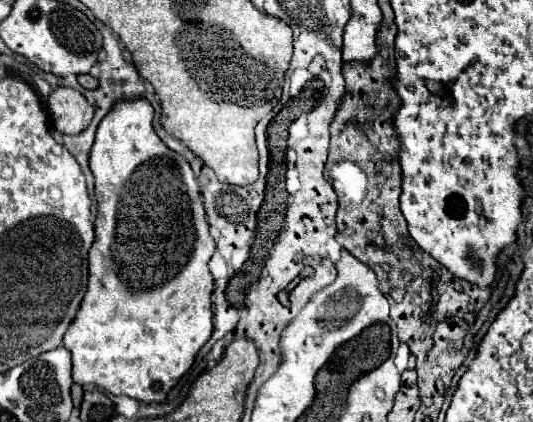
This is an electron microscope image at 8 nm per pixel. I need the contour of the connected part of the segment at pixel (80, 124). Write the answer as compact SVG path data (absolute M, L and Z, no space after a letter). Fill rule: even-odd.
M58 87L52 91L48 99L48 109L52 113L54 129L62 135L78 135L82 133L94 115L94 107L70 87Z

